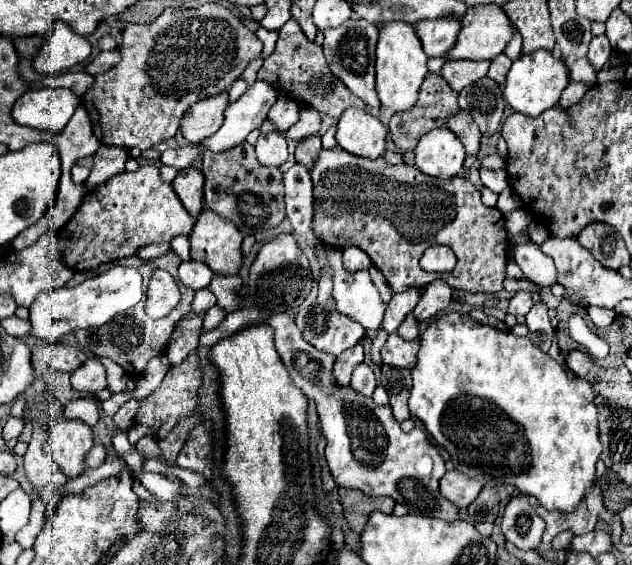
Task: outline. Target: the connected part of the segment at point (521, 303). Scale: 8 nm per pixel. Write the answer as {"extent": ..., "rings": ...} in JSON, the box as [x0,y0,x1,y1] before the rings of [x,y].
{"extent":[509,290,533,316],"rings":[[[519,290],[511,300],[509,300],[509,314],[513,316],[525,316],[533,306],[533,298],[529,292]]]}

